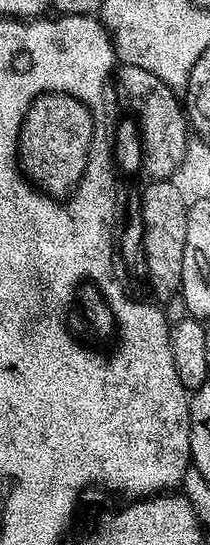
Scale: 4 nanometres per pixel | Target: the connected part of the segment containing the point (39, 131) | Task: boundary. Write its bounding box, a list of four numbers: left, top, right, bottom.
[18,87,95,199]

